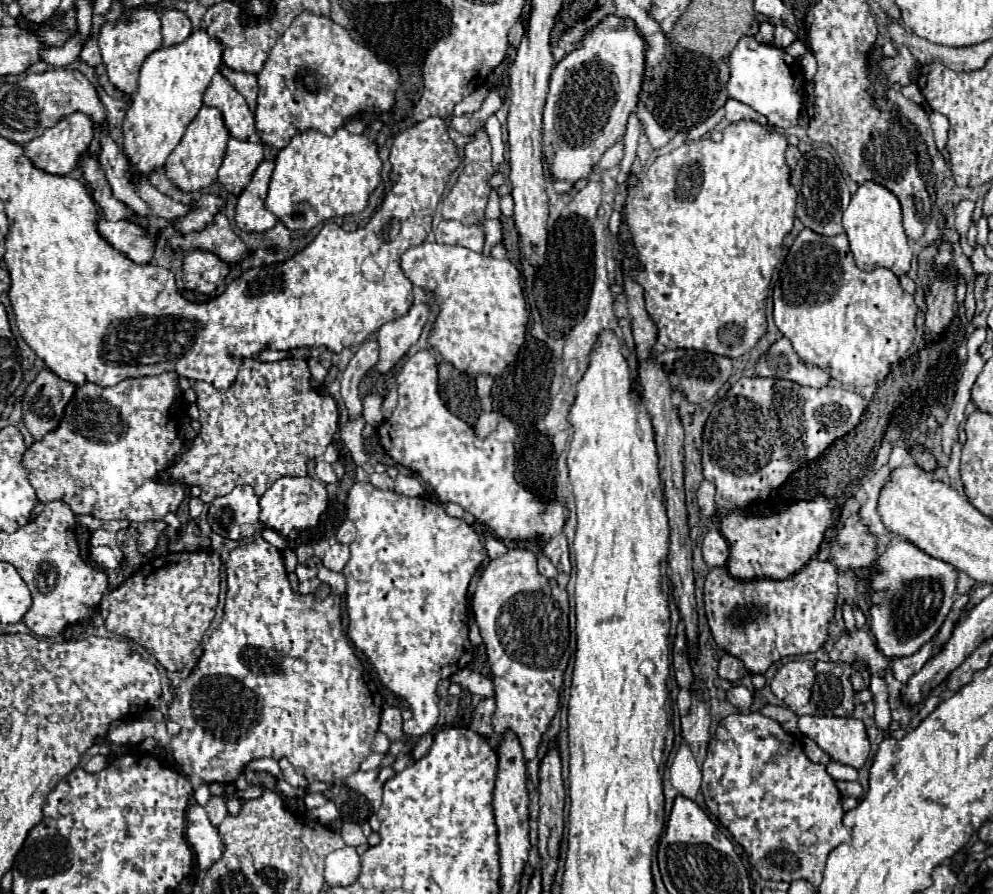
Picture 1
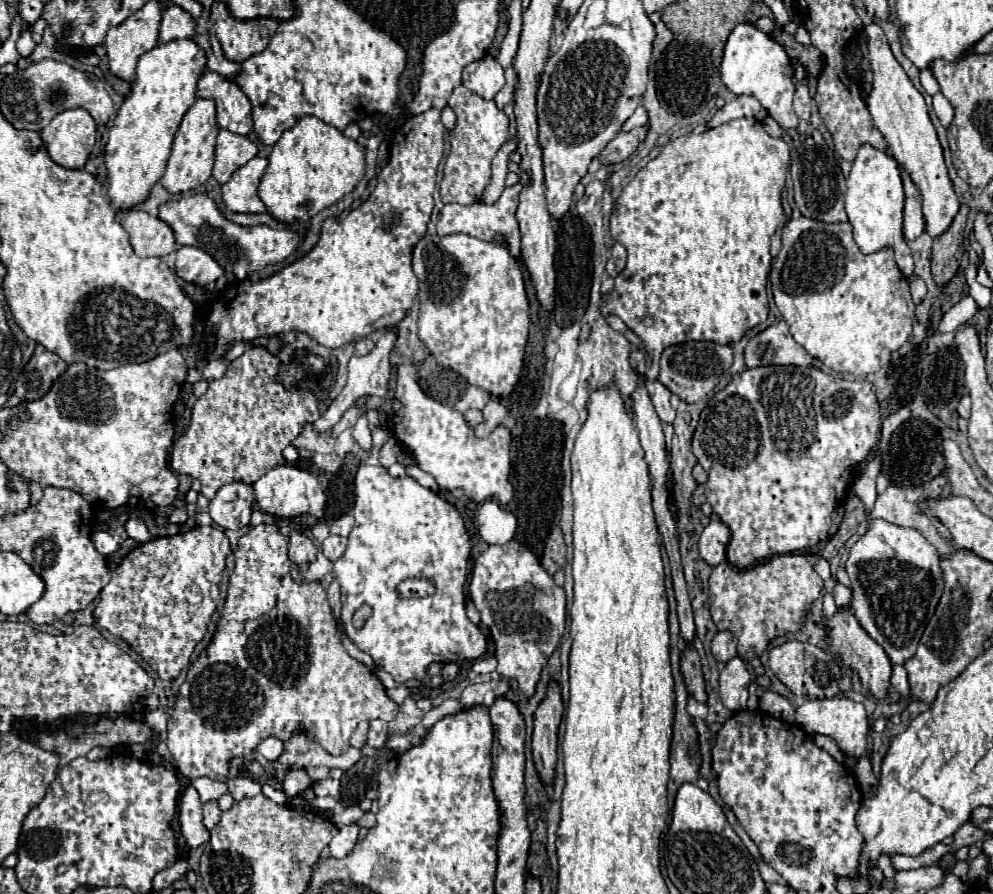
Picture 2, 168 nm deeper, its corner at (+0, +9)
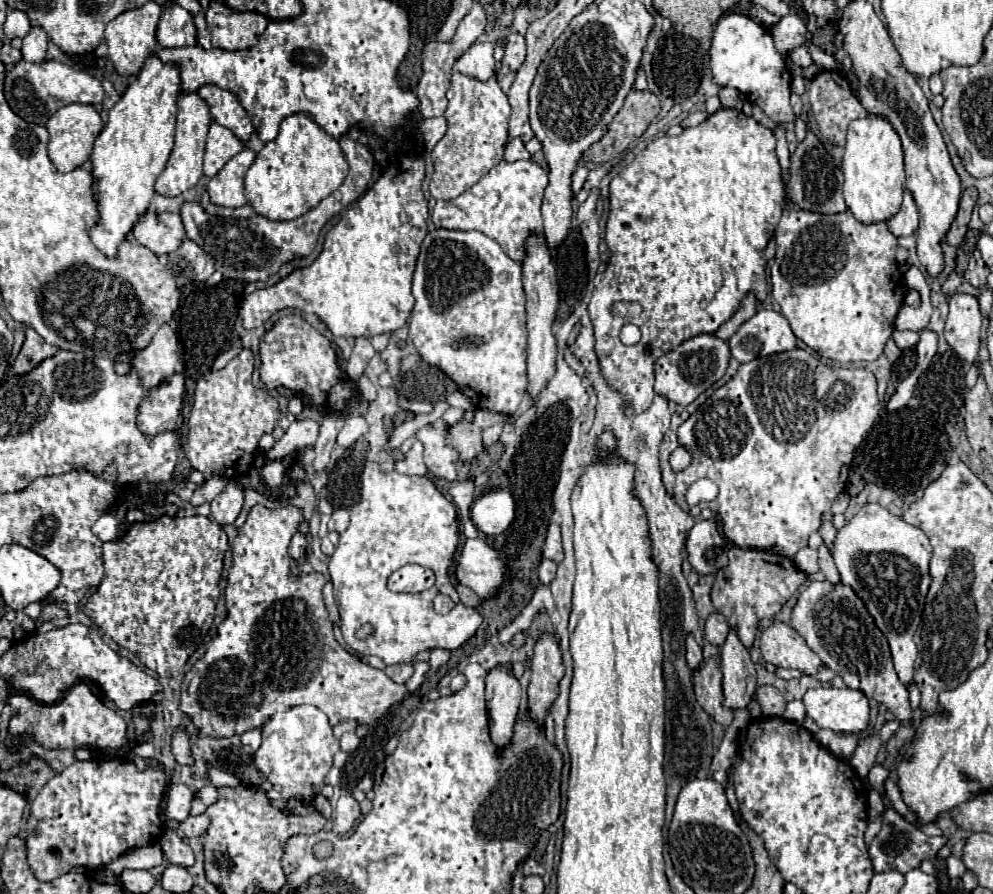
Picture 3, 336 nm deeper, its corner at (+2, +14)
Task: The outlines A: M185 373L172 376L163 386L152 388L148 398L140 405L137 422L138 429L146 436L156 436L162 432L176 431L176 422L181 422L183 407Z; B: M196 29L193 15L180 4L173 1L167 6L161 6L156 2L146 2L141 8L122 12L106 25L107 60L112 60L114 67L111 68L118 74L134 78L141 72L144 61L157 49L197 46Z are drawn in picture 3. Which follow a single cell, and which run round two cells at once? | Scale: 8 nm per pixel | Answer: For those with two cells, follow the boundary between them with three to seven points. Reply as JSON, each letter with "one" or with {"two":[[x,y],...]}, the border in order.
{"A":"one","B":{"two":[[162,6],[155,30],[156,42],[159,47]]}}

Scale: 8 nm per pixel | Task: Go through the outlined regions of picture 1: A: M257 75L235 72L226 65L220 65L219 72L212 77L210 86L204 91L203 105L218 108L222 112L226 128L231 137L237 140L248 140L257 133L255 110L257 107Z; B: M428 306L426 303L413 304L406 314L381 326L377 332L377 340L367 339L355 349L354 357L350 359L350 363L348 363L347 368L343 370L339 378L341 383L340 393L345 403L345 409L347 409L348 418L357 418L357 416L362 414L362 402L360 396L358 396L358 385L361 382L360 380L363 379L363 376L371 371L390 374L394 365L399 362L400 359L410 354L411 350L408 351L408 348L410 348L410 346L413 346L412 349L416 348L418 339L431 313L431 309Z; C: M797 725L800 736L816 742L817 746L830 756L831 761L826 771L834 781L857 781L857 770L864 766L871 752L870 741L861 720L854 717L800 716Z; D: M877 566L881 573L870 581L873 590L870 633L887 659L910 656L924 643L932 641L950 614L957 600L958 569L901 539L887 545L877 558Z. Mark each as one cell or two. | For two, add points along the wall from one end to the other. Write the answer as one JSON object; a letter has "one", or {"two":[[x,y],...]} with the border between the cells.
{"A":{"two":[[219,70],[243,97],[250,110],[254,113]]},"B":{"two":[[377,339],[379,353],[377,362],[372,370]]},"C":{"two":[[831,760],[834,759],[839,763],[850,765],[856,771]]},"D":"one"}

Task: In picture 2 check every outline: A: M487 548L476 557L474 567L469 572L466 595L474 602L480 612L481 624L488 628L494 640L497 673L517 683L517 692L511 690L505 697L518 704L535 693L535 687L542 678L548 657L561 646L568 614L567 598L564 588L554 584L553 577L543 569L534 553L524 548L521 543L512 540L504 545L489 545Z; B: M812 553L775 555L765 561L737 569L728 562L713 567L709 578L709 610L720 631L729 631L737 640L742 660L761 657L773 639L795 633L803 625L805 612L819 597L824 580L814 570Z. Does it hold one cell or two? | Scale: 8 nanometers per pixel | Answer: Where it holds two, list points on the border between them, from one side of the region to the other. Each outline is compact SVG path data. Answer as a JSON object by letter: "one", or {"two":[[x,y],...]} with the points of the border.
{"A":"one","B":"one"}

